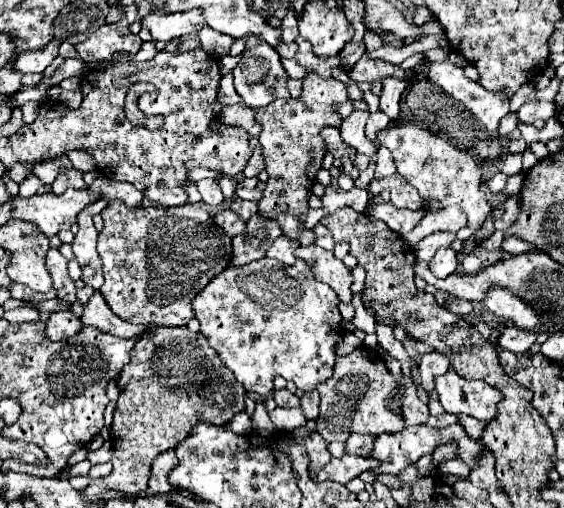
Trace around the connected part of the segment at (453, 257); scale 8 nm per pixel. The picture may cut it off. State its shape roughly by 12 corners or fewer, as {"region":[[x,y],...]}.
{"region":[[439,248],[429,270],[447,278],[457,270],[457,252]]}

